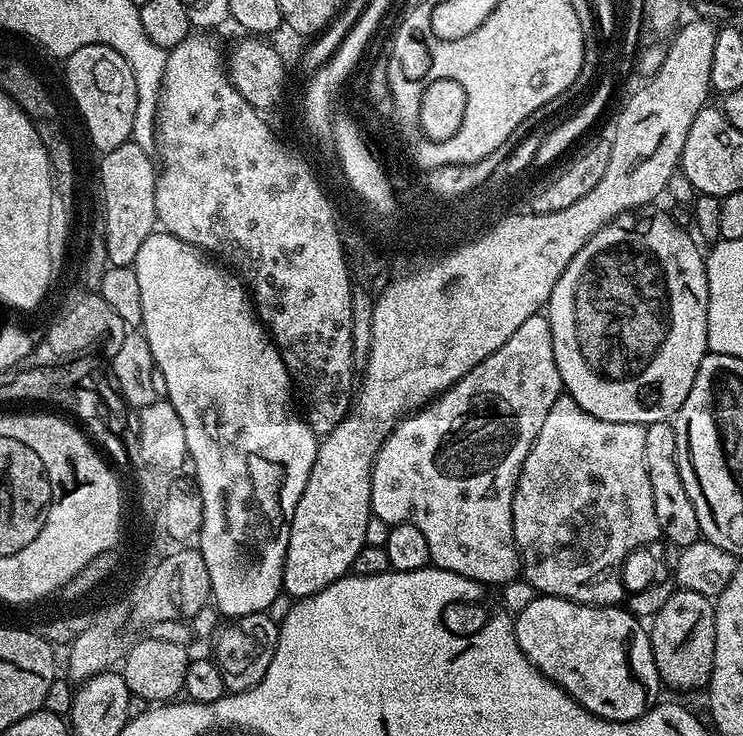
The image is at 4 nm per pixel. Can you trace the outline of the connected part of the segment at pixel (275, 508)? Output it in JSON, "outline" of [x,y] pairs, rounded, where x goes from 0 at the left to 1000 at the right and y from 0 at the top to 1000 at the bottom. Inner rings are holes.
{"outline":[[[211,313],[191,329],[186,338],[186,351],[180,360],[186,372],[186,389],[191,389],[191,452],[201,466],[209,500],[218,503],[223,512],[225,543],[240,557],[240,568],[245,568],[245,580],[250,583],[250,606],[253,617],[266,632],[266,644],[261,651],[269,666],[272,685],[272,712],[266,724],[266,749],[277,764],[277,774],[283,774],[283,796],[285,798],[284,819],[297,838],[311,840],[330,837],[343,832],[361,832],[365,821],[380,810],[382,792],[382,760],[390,731],[390,709],[396,704],[396,688],[401,688],[401,677],[406,677],[406,666],[412,666],[412,649],[417,649],[417,639],[423,633],[423,622],[428,607],[428,594],[421,587],[413,569],[406,568],[402,558],[393,556],[396,543],[394,519],[366,461],[336,406],[336,398],[327,385],[306,363],[297,361],[289,352],[271,345],[258,332],[230,321],[227,315]]]}

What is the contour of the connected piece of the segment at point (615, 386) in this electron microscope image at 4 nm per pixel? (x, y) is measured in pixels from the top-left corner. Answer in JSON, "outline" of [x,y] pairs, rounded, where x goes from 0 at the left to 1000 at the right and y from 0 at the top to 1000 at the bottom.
{"outline":[[[857,285],[838,288],[820,304],[813,304],[767,351],[767,361],[756,367],[756,378],[746,389],[735,414],[735,428],[740,438],[740,454],[746,465],[746,492],[751,497],[751,508],[758,531],[783,552],[799,568],[810,568],[816,573],[848,573],[868,579],[892,571],[903,572],[918,546],[923,546],[923,535],[929,535],[929,524],[934,524],[934,508],[939,508],[939,497],[945,497],[945,486],[953,476],[953,379],[950,378],[949,344],[942,342],[939,333],[931,327],[933,317],[922,306],[910,304],[903,292],[895,288],[872,288],[878,285]]]}

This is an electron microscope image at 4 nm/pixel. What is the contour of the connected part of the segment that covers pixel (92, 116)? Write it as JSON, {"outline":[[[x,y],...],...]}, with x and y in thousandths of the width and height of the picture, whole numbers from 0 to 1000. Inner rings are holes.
{"outline":[[[136,60],[110,63],[105,68],[100,68],[100,73],[89,77],[83,103],[87,110],[92,107],[90,129],[101,137],[106,137],[110,155],[118,158],[118,190],[124,201],[125,198],[131,201],[131,208],[147,207],[176,192],[180,160],[186,149],[186,117],[180,106],[180,95],[175,95],[170,79],[164,79],[164,73],[159,73],[159,68]]]}

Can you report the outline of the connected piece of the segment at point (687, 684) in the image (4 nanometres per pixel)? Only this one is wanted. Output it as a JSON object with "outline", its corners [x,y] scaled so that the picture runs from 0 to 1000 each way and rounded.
{"outline":[[[906,803],[904,811],[875,842],[878,887],[886,905],[886,916],[895,931],[904,935],[946,936],[958,918],[961,899],[960,817],[938,804]]]}

